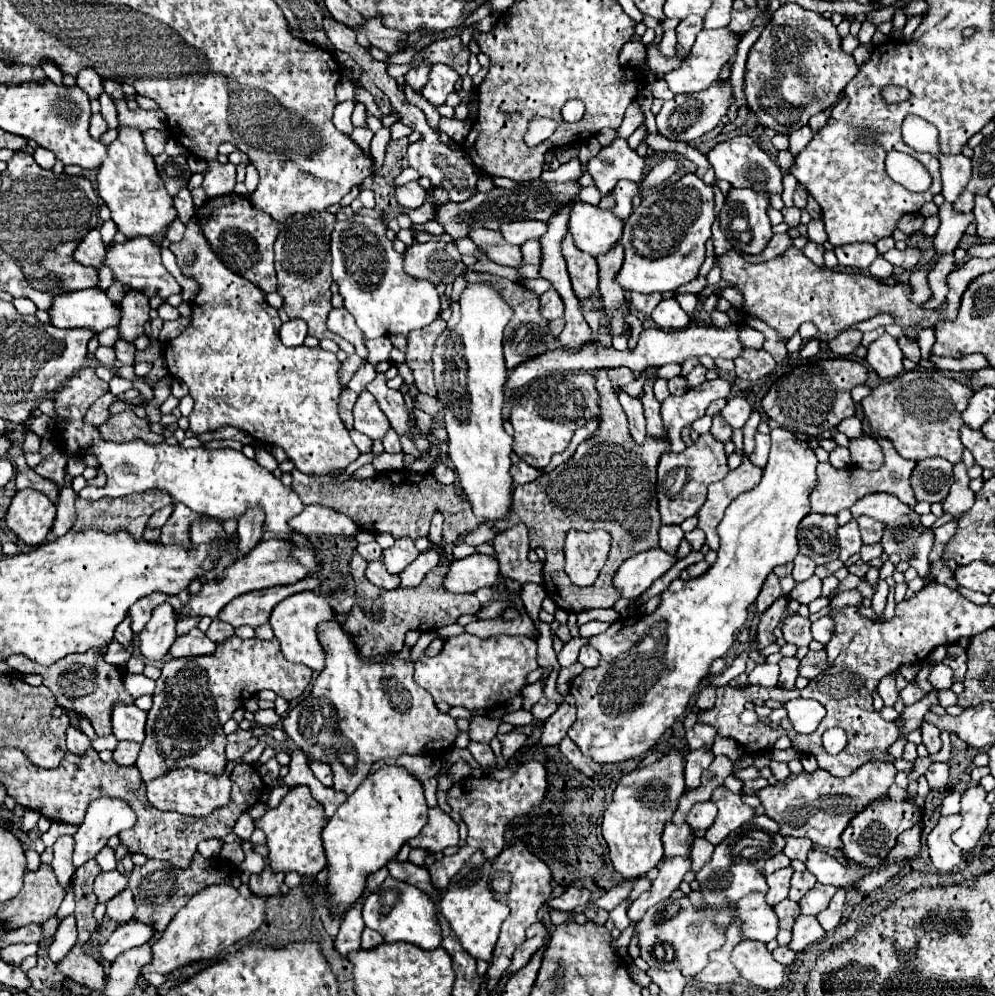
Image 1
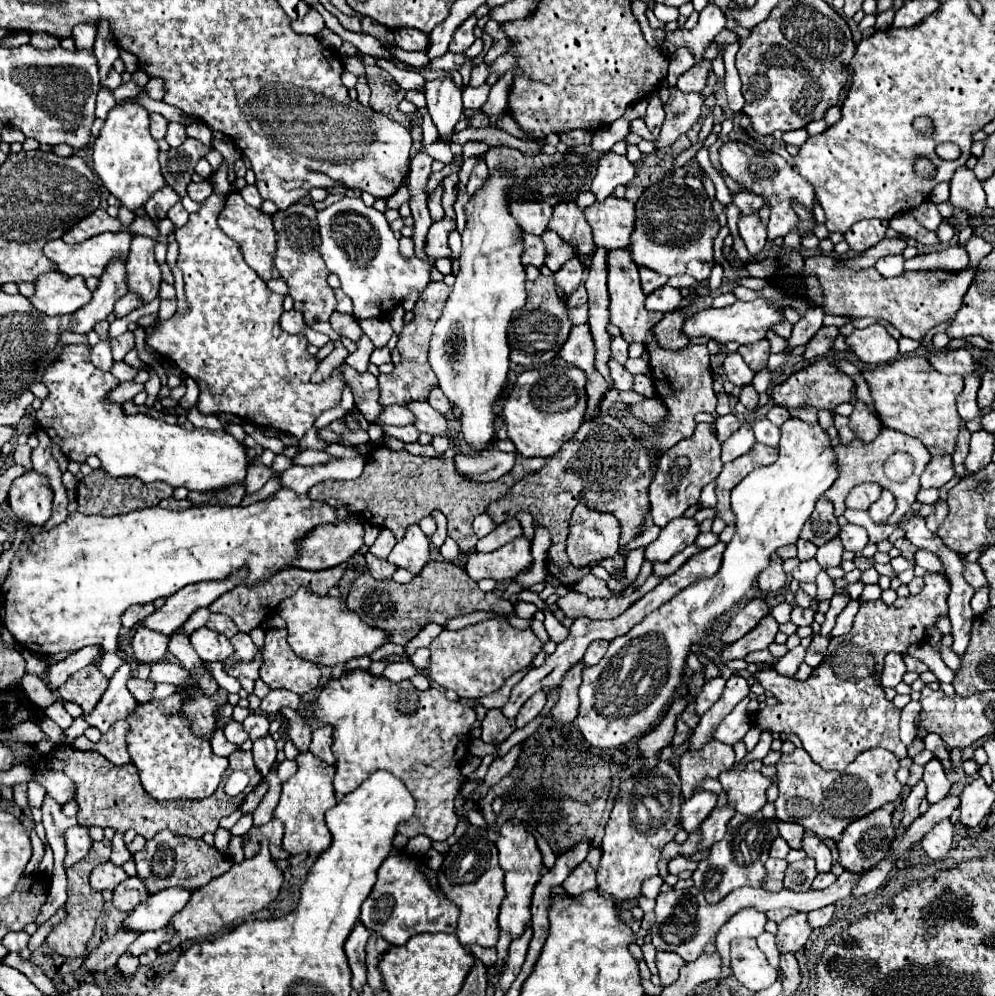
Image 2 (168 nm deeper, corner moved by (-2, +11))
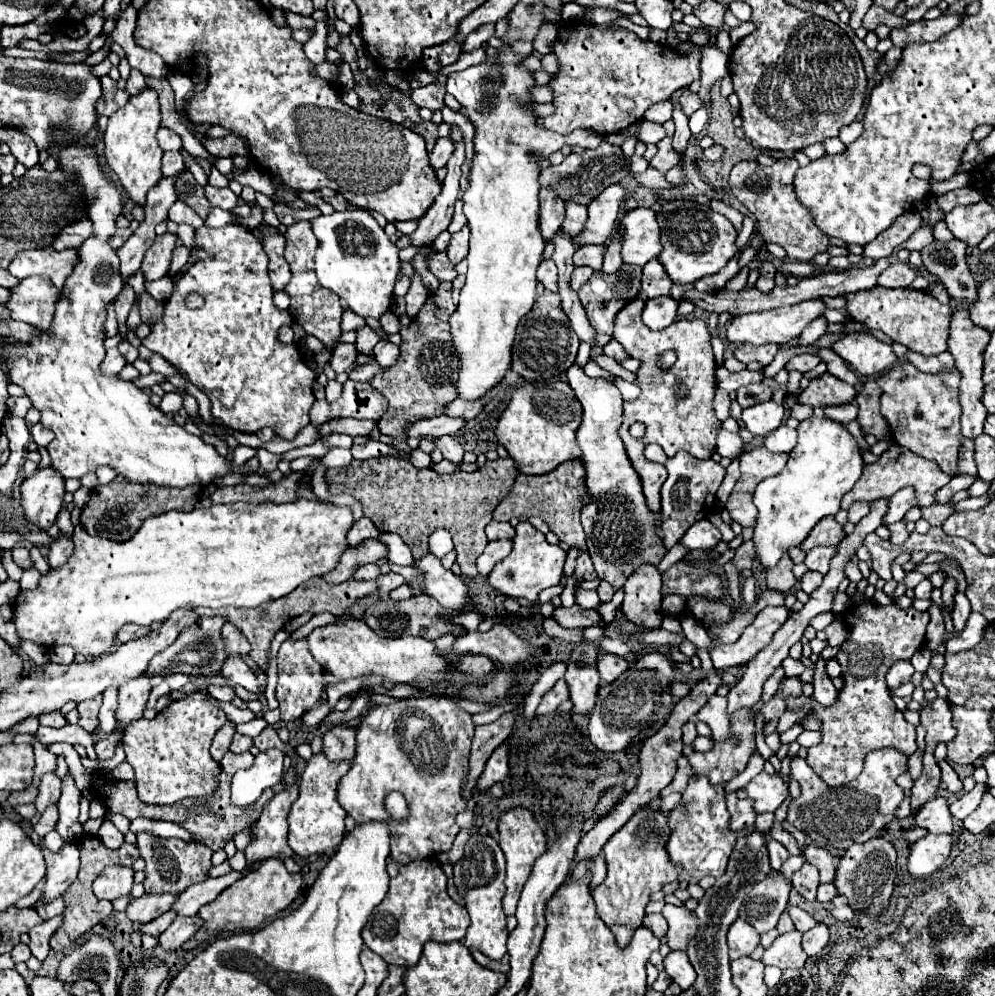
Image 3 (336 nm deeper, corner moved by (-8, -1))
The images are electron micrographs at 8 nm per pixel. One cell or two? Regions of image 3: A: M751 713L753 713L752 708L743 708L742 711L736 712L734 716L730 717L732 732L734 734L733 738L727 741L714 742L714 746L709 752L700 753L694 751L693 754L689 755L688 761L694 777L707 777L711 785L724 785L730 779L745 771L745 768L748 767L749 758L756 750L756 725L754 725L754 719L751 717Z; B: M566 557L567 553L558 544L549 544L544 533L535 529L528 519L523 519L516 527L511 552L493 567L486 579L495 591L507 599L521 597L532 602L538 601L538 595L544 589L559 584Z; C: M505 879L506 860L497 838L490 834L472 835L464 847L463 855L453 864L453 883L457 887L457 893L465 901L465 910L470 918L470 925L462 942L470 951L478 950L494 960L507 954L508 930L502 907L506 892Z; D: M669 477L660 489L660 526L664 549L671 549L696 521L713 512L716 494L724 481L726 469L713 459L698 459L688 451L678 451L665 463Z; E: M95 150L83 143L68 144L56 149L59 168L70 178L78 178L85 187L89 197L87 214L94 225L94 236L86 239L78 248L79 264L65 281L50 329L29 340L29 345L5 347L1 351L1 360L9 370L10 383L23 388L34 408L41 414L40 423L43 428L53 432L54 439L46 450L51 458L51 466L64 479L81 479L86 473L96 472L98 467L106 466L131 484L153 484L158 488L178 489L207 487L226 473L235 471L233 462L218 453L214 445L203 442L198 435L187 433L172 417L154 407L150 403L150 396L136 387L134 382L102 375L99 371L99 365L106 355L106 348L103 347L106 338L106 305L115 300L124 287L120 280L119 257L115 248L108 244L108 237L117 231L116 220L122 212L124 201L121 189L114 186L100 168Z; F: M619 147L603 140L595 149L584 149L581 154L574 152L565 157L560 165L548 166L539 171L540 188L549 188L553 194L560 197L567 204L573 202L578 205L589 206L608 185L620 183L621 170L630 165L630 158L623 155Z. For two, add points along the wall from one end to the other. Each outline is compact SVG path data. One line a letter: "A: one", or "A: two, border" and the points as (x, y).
A: one
B: one
C: one
D: one
E: one
F: one

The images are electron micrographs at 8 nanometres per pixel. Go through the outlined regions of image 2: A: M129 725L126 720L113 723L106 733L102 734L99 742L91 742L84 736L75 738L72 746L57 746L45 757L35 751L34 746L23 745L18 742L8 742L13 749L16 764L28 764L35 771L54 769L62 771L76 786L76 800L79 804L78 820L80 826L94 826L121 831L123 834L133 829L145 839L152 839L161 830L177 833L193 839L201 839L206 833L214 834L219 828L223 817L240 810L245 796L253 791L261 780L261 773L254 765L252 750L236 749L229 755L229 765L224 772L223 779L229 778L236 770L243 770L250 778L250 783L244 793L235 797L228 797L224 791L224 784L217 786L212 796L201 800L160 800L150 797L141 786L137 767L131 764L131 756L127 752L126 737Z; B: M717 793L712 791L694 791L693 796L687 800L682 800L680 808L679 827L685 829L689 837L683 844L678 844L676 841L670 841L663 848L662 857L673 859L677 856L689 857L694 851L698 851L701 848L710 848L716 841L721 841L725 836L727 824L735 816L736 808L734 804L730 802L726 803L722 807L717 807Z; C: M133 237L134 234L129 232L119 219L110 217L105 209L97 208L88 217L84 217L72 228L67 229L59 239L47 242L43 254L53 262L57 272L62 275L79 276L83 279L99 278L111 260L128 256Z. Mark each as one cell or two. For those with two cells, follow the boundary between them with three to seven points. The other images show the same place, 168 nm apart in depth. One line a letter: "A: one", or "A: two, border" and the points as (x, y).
A: two, border (71, 746), (80, 749), (97, 750), (117, 765), (126, 762), (130, 763)
B: two, border (715, 807), (701, 822), (699, 832), (692, 833), (689, 836)
C: two, border (127, 231), (100, 232), (75, 244), (69, 244), (59, 238)

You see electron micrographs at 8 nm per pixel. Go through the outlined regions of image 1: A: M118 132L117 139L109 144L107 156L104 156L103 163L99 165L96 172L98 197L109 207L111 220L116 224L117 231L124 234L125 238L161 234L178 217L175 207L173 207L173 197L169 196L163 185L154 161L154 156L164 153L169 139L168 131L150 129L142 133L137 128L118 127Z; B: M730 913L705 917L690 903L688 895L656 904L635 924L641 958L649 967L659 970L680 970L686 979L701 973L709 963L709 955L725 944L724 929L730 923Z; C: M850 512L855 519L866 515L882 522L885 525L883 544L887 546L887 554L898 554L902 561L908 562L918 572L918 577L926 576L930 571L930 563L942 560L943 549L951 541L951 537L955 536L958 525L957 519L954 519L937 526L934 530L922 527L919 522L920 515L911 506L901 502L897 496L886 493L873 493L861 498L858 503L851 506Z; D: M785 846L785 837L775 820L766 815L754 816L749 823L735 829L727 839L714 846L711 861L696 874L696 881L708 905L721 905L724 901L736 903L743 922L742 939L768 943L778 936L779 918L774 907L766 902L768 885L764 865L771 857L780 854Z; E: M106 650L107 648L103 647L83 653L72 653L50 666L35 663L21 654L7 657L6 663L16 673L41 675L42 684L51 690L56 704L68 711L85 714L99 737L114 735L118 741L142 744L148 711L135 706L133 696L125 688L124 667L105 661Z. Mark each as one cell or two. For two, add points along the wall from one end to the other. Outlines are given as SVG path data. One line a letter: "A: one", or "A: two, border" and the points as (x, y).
A: two, border (142, 133), (146, 150), (153, 157)
B: one
C: two, border (934, 530), (932, 547), (928, 553), (928, 560), (930, 562)
D: two, border (765, 893), (757, 890), (750, 891), (736, 903)
E: two, border (133, 703), (117, 703), (111, 709), (111, 730), (113, 734)

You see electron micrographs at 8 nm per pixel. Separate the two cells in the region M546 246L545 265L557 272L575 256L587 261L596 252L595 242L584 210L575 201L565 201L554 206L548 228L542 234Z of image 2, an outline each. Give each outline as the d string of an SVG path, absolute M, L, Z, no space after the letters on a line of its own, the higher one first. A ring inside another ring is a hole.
M565 201L554 206L548 228L558 233L566 243L573 245L581 260L587 261L596 252L595 242L584 210L575 201Z
M547 228L542 234L542 241L546 246L545 265L553 272L557 272L569 259L575 256L573 245L566 243L558 233Z

